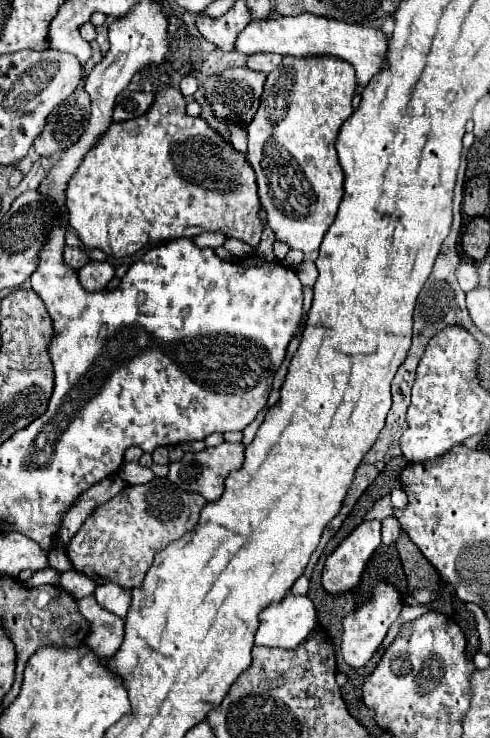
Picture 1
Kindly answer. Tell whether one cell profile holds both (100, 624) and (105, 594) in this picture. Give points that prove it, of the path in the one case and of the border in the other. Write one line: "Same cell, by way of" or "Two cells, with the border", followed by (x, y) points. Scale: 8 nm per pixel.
Two cells, with the border (94, 594), (100, 606), (124, 618)

